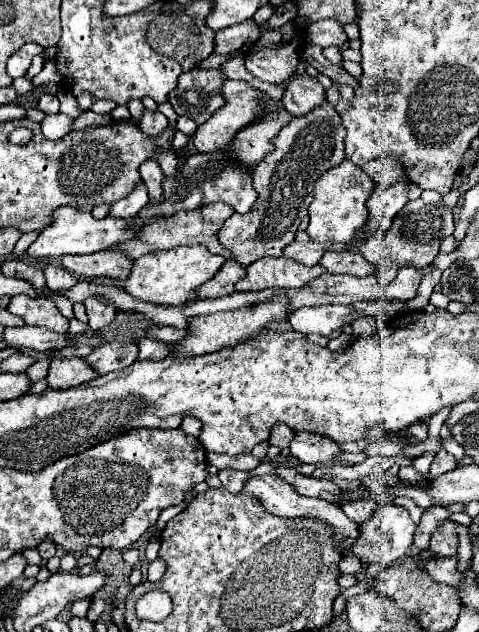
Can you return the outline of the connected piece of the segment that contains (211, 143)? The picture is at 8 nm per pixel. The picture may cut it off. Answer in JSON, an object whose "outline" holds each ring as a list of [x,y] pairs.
{"outline":[[[225,79],[223,99],[227,99],[227,103],[217,111],[217,115],[211,115],[211,119],[197,129],[197,137],[193,135],[197,151],[209,153],[225,147],[239,129],[259,119],[261,109],[255,99],[261,95],[265,97],[263,91],[253,89],[247,81]]]}

